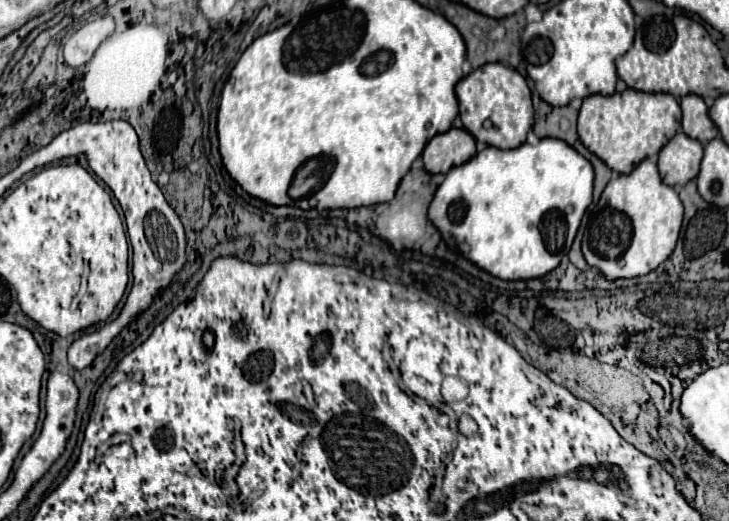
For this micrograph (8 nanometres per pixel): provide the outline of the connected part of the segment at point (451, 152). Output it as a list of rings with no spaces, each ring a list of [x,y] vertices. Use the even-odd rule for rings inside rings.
[[[450,129],[434,135],[422,153],[426,171],[448,173],[452,167],[470,161],[476,155],[476,141],[464,129]]]

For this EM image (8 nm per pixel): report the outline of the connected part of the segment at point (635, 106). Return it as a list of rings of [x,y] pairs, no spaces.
[[[626,89],[624,95],[590,95],[578,117],[582,143],[612,171],[630,173],[640,161],[654,157],[680,131],[680,105],[670,93],[644,93]]]

